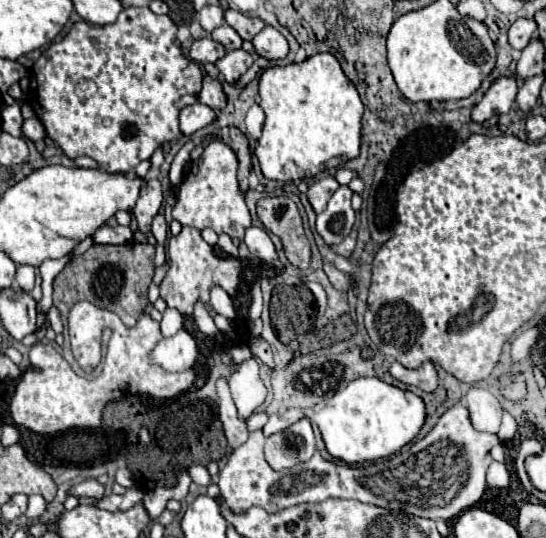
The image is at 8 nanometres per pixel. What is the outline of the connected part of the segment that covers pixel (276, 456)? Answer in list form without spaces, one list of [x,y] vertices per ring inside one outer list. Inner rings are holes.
[[[299,419],[291,427],[267,437],[265,459],[275,469],[289,469],[307,461],[315,453],[315,437],[309,419]]]

